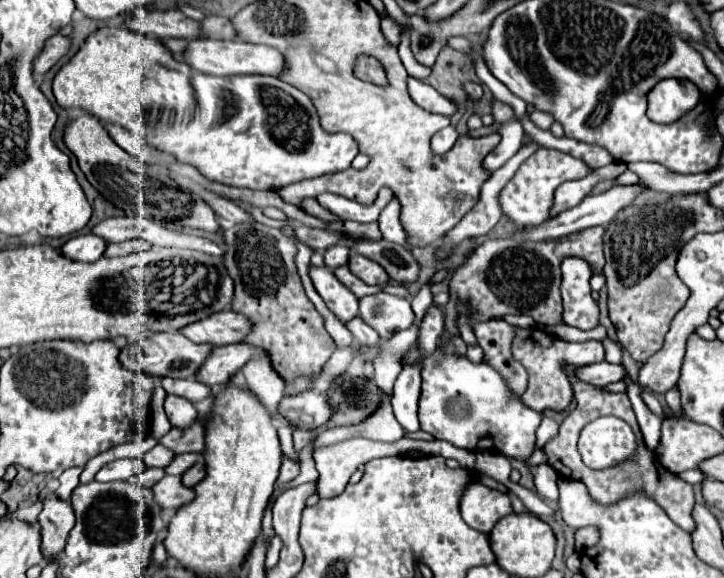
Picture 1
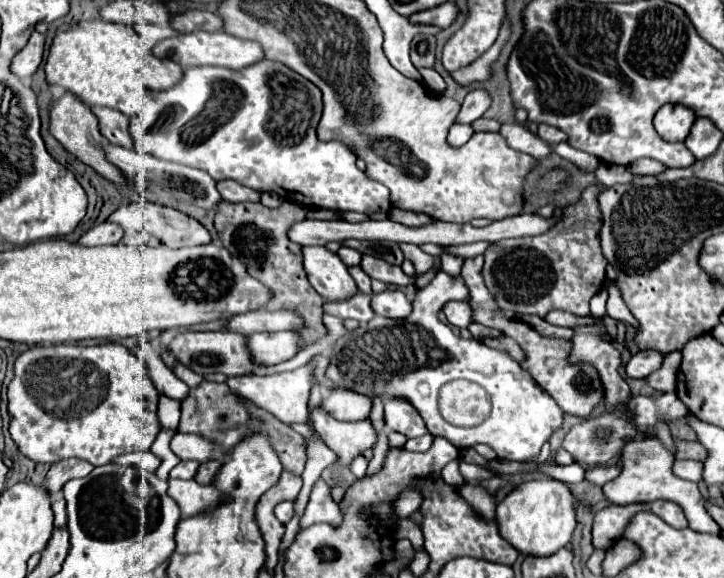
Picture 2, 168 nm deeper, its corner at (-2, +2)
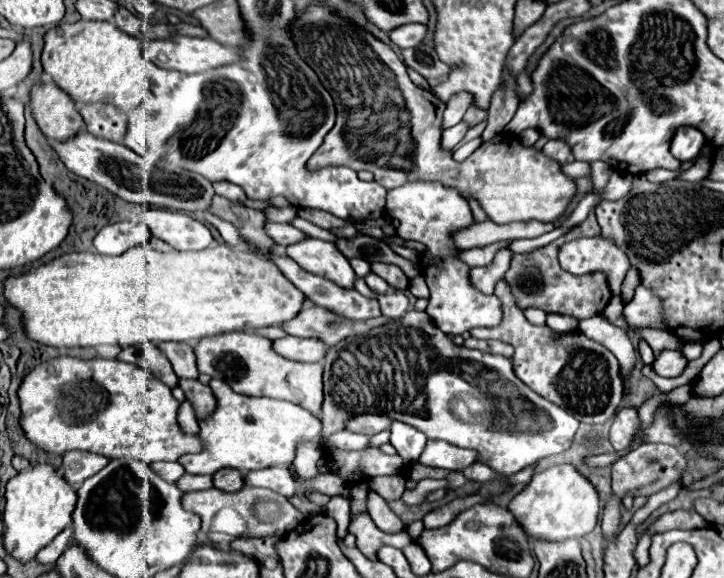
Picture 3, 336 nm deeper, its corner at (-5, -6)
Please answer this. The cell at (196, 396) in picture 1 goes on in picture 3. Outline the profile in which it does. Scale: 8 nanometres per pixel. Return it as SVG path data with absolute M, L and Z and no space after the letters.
M160 343L158 347L164 351L168 361L172 363L174 373L180 379L196 379L198 377L196 357L194 357L194 351L190 345L186 345L186 343Z

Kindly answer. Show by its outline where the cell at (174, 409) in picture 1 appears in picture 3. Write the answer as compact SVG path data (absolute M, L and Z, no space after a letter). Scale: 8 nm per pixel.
M142 343L138 347L124 347L118 359L140 365L142 369L150 369L156 375L156 379L160 379L170 389L178 385L178 377L172 371L172 365L168 363L168 359L164 359L162 351L154 343Z

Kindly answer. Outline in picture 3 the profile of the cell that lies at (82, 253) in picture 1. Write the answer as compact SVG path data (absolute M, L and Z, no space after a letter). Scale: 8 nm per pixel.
M112 223L98 231L94 237L94 247L102 255L120 255L136 245L146 245L150 241L150 231L144 225L134 223Z

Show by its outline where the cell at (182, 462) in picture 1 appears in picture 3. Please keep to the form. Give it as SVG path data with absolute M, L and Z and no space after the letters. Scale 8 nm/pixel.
M182 475L176 481L176 487L180 491L200 491L200 489L210 489L212 487L212 477L210 475Z

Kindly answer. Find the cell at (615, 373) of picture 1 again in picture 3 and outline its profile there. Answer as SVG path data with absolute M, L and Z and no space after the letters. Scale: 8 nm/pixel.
M664 349L656 355L654 363L652 363L652 369L660 375L660 377L678 377L684 367L686 367L686 357L680 353L680 351L674 351L674 349Z

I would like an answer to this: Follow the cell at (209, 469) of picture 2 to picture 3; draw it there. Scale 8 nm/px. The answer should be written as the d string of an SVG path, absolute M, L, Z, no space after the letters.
M232 469L216 471L212 475L212 481L214 481L214 487L220 489L220 491L238 491L238 489L244 487L242 473L240 471L232 471Z

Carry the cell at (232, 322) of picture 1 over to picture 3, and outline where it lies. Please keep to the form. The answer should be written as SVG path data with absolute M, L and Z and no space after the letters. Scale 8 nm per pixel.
M304 307L294 319L282 323L280 329L286 335L312 337L322 341L326 347L332 347L350 335L350 325L350 321L334 317L322 307Z

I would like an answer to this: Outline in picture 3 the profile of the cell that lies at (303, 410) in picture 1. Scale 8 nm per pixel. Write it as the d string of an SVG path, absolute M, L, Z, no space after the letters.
M364 413L364 415L356 415L352 419L348 419L346 429L352 433L364 433L364 435L376 435L384 429L390 427L390 419L384 415L372 415L372 413Z

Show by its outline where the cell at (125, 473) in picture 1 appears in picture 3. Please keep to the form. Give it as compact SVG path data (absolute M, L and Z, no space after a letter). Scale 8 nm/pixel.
M156 461L150 465L156 475L160 475L168 483L176 483L184 475L184 467L180 463L168 463L168 461Z

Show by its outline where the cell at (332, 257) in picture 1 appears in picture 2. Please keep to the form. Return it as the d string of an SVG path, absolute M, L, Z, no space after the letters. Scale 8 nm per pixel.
M341 247L341 249L337 251L337 255L341 257L341 261L343 261L347 267L359 265L359 263L361 263L361 257L363 257L359 251L355 251L355 249L349 249L349 247Z

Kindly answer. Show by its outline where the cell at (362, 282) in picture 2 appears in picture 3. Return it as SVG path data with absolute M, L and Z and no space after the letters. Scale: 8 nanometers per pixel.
M368 273L368 275L364 277L364 281L366 281L366 285L368 285L374 293L386 293L386 289L388 289L388 283L384 283L384 279L380 279L380 277L374 275L374 273Z

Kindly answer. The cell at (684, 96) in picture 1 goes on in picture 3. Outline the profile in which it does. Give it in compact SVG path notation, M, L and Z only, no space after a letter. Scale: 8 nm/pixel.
M678 127L670 143L670 153L680 161L690 161L700 153L704 143L706 139L696 127Z

